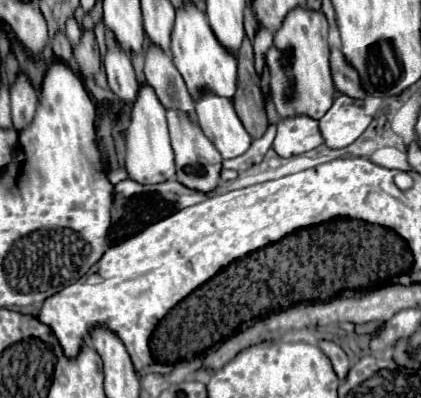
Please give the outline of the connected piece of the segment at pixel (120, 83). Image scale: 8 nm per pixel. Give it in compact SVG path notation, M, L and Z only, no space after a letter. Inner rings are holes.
M106 32L106 46L108 52L104 58L104 68L108 74L108 86L118 100L132 104L136 100L136 90L140 90L134 76L132 62L128 54L112 40L112 36L108 36L108 32Z

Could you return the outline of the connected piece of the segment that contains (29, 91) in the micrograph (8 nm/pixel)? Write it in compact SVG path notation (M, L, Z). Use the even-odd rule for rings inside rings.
M20 74L14 86L10 88L10 104L12 104L14 128L20 132L26 126L30 126L38 106L38 94L24 74Z

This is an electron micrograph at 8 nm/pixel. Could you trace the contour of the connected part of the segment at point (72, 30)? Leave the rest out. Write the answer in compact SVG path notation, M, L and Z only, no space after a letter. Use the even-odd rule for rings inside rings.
M70 18L70 20L66 22L66 36L68 36L70 44L78 44L80 38L82 38L82 30L80 30L80 26L76 24L74 18Z

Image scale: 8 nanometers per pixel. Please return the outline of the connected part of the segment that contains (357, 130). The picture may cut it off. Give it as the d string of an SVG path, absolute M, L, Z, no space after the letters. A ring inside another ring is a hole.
M338 94L332 108L320 118L320 134L328 148L340 150L350 146L372 122L364 114L364 102Z

